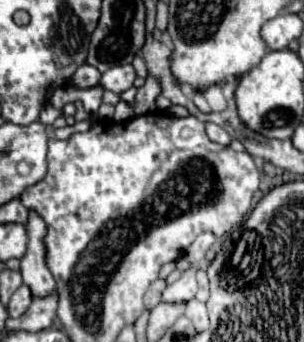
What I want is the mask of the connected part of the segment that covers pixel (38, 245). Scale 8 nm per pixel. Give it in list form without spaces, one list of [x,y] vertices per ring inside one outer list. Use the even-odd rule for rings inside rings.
[[[29,212],[27,234],[29,234],[29,246],[27,254],[21,258],[23,284],[29,286],[33,298],[45,298],[55,292],[55,280],[45,264],[45,244],[43,244],[45,222],[37,212]]]

